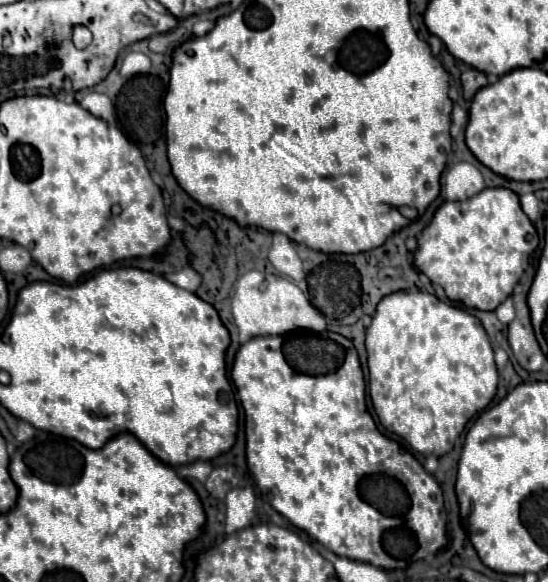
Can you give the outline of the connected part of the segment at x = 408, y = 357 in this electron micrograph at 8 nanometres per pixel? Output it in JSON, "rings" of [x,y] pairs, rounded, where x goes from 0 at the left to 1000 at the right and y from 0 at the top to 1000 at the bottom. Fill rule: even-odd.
{"rings":[[[724,500],[699,510],[670,562],[670,631],[673,679],[692,727],[739,754],[761,778],[805,785],[827,771],[856,720],[881,706],[907,672],[907,634],[889,572],[867,541],[812,524],[776,500]]]}

